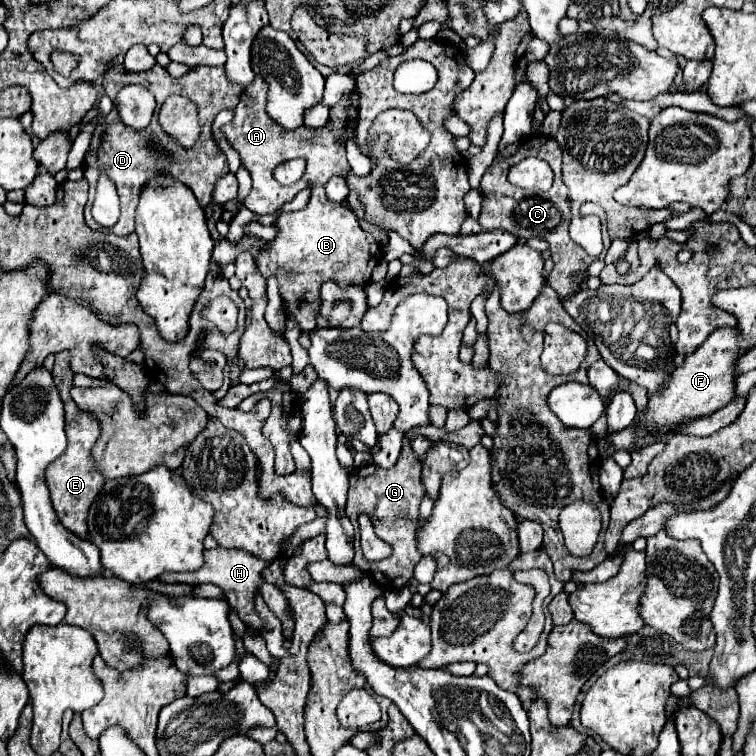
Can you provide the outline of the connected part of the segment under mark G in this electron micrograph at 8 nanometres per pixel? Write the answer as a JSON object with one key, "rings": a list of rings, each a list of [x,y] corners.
{"rings":[[[408,440],[404,442],[402,454],[392,468],[382,470],[376,464],[370,464],[370,466],[352,470],[348,502],[346,502],[346,516],[356,526],[358,514],[366,512],[374,524],[376,536],[394,548],[390,558],[380,560],[380,562],[370,562],[362,556],[358,538],[354,538],[354,550],[356,550],[354,566],[358,566],[360,570],[364,570],[368,574],[382,574],[382,576],[376,576],[376,578],[380,578],[376,582],[382,590],[404,588],[404,586],[408,586],[406,582],[410,582],[414,578],[414,566],[422,558],[422,554],[416,548],[416,522],[418,522],[418,506],[420,506],[422,498],[424,498],[424,486],[420,482],[420,462],[416,460]]]}

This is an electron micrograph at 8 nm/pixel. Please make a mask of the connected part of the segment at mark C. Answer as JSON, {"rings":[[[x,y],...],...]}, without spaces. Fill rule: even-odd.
{"rings":[[[528,136],[526,140],[522,140],[520,148],[506,158],[496,158],[488,170],[484,172],[480,190],[488,196],[488,200],[482,204],[482,212],[480,212],[480,224],[484,230],[506,230],[510,234],[514,234],[516,238],[532,238],[538,236],[542,240],[546,240],[550,244],[552,250],[552,260],[554,260],[554,268],[548,276],[548,284],[558,292],[558,296],[564,300],[576,292],[580,292],[586,286],[588,276],[580,276],[580,272],[586,272],[588,266],[600,258],[596,256],[588,256],[574,240],[570,240],[568,236],[568,226],[570,226],[570,198],[568,198],[568,188],[562,180],[562,172],[560,172],[560,164],[562,164],[562,150],[558,146],[558,142],[550,136]],[[528,156],[538,156],[544,158],[552,170],[554,170],[554,184],[550,188],[550,192],[544,194],[532,194],[526,192],[514,184],[508,182],[508,160],[510,158],[528,158]]]}

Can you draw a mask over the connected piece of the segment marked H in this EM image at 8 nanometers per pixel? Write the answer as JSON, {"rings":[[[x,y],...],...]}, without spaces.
{"rings":[[[218,546],[218,548],[212,548],[212,550],[206,550],[206,552],[204,552],[204,566],[202,566],[198,572],[162,574],[160,580],[170,582],[170,584],[184,582],[184,584],[192,584],[192,586],[194,586],[194,584],[200,584],[200,582],[212,582],[212,584],[224,588],[226,600],[228,600],[230,606],[236,610],[238,618],[240,618],[246,626],[250,626],[250,628],[254,628],[254,630],[260,632],[262,626],[264,626],[264,622],[262,622],[262,618],[258,616],[258,610],[256,610],[254,602],[256,602],[256,592],[258,592],[260,582],[262,582],[262,572],[264,572],[264,568],[268,568],[268,566],[270,566],[270,562],[260,560],[260,558],[256,558],[256,556],[250,554],[250,552],[234,550],[234,548],[230,550],[230,548]]]}

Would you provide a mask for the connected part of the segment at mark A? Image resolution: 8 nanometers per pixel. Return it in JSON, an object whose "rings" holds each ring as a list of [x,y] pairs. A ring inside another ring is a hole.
{"rings":[[[256,76],[254,82],[244,88],[240,104],[234,108],[234,120],[226,124],[222,130],[228,138],[228,142],[240,152],[242,164],[252,176],[252,192],[246,196],[244,206],[252,210],[254,214],[272,214],[276,212],[284,202],[290,202],[300,190],[306,186],[326,184],[332,176],[346,178],[350,172],[350,164],[346,160],[346,148],[344,142],[338,138],[340,132],[344,132],[348,122],[348,106],[350,106],[350,94],[344,94],[342,100],[330,108],[330,120],[324,128],[308,128],[298,126],[294,130],[282,128],[278,122],[274,122],[266,112],[266,100],[268,100],[268,82],[262,76]],[[292,158],[304,158],[306,160],[306,172],[304,176],[294,182],[292,186],[282,186],[274,180],[272,172],[278,164],[292,160]]]}

